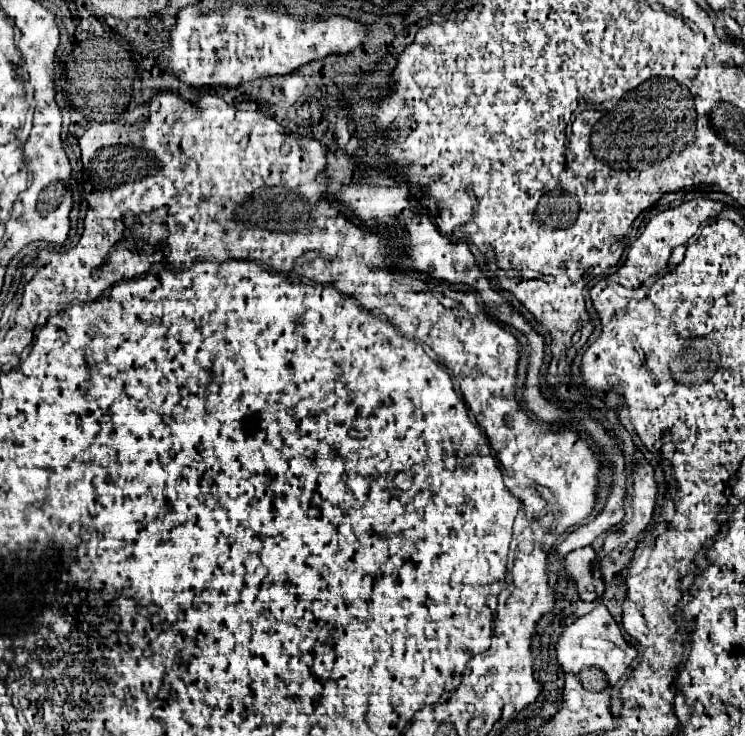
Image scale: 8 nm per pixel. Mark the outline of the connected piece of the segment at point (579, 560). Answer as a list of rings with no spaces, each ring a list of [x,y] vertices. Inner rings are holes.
[[[590,546],[572,550],[570,554],[566,554],[564,570],[568,574],[568,580],[572,580],[576,584],[580,600],[592,602],[604,592],[602,574],[600,574],[600,570],[596,566],[596,554],[594,554],[594,550]],[[596,588],[600,588],[602,592],[596,592]]]

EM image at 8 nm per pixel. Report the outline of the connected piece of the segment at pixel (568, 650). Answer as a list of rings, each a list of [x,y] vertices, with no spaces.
[[[598,604],[592,612],[588,612],[586,616],[578,618],[576,622],[572,622],[562,630],[556,642],[556,658],[566,676],[576,676],[582,668],[598,666],[606,672],[608,682],[614,686],[620,680],[620,676],[626,672],[626,668],[632,664],[632,660],[636,658],[636,650],[624,640],[618,624],[614,622],[606,606]]]

